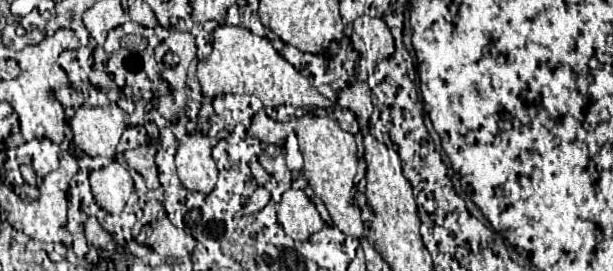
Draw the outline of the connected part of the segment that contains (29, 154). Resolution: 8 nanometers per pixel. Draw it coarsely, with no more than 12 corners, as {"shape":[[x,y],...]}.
{"shape":[[46,137],[22,143],[20,164],[41,179],[60,164],[60,145]]}

